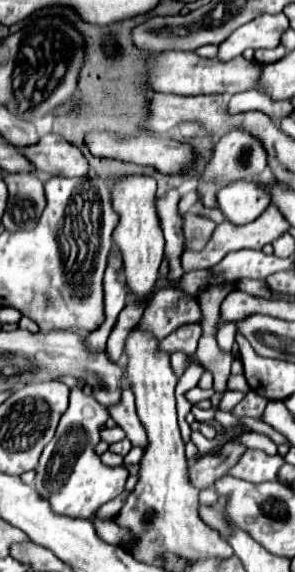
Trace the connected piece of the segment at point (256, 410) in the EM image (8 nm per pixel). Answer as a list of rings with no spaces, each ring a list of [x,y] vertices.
[[[249,390],[247,396],[231,410],[231,414],[237,416],[237,418],[255,418],[255,420],[261,420],[265,404],[267,404],[265,398],[257,396],[253,390]]]

